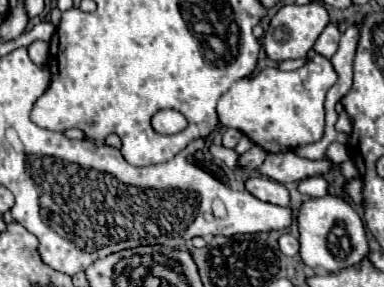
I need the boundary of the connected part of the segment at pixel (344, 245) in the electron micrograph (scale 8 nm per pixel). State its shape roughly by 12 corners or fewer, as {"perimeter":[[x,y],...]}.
{"perimeter":[[341,197],[303,203],[301,259],[343,271],[367,253],[359,213]]}

